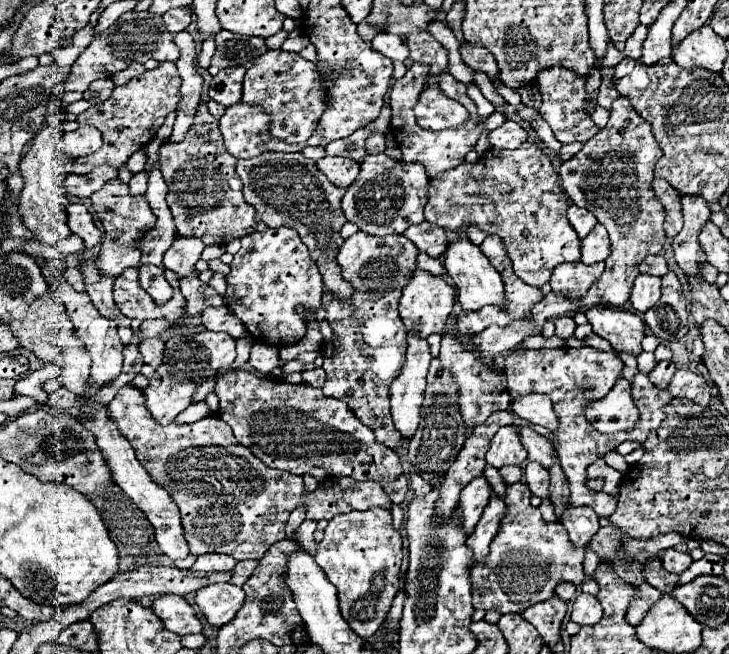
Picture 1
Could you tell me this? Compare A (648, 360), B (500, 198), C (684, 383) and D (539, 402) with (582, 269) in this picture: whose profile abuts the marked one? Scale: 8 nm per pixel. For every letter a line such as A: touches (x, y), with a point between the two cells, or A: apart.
A: apart
B: touches (560, 264)
C: apart
D: apart

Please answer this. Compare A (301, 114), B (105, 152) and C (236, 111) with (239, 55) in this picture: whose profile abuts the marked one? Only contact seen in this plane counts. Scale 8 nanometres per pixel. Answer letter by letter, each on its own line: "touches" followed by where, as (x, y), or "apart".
A: touches (256, 58)
B: apart
C: apart

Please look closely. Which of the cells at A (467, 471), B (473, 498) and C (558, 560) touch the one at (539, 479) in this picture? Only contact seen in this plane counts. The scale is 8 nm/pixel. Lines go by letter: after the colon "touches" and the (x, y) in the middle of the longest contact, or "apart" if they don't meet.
A: apart
B: apart
C: touches (528, 487)

